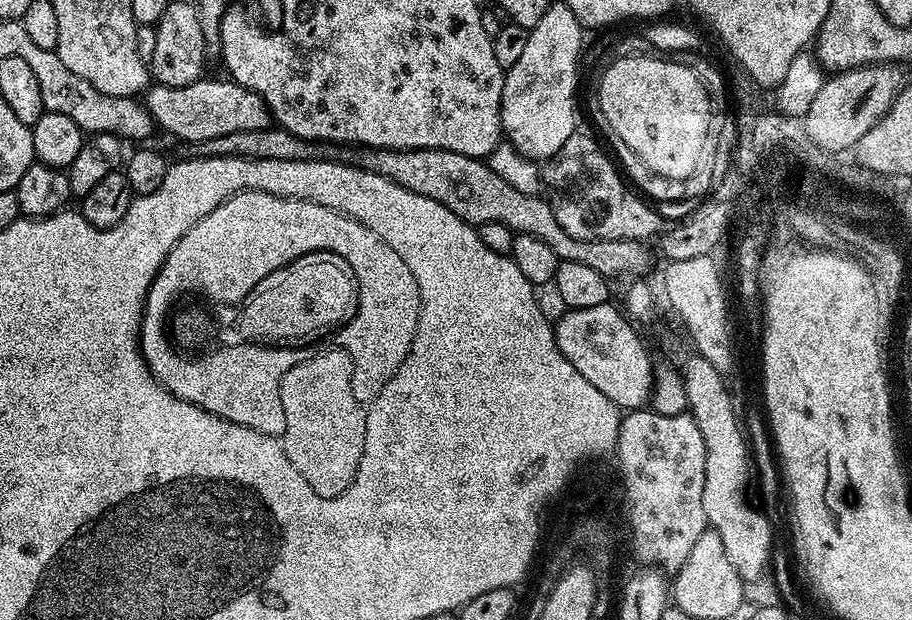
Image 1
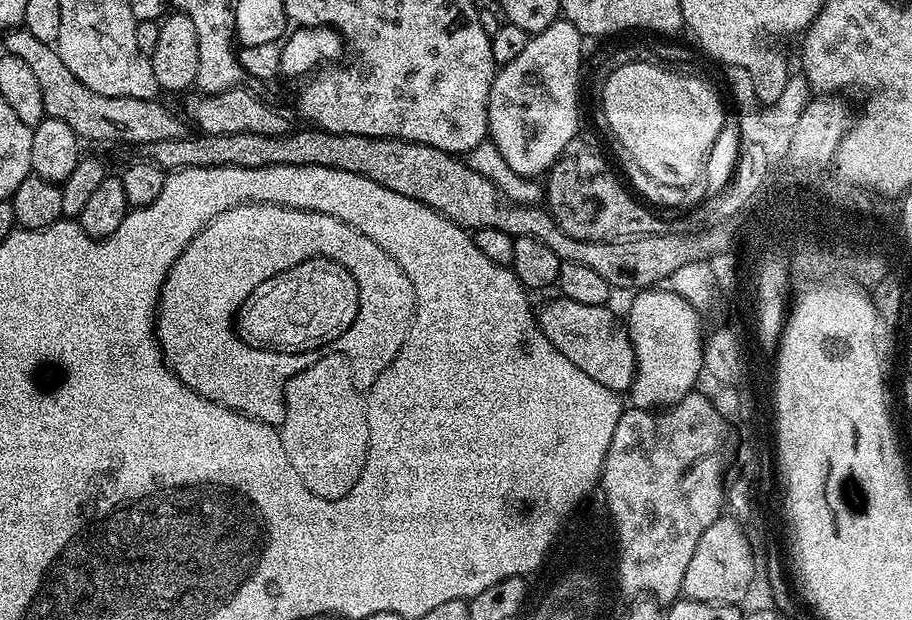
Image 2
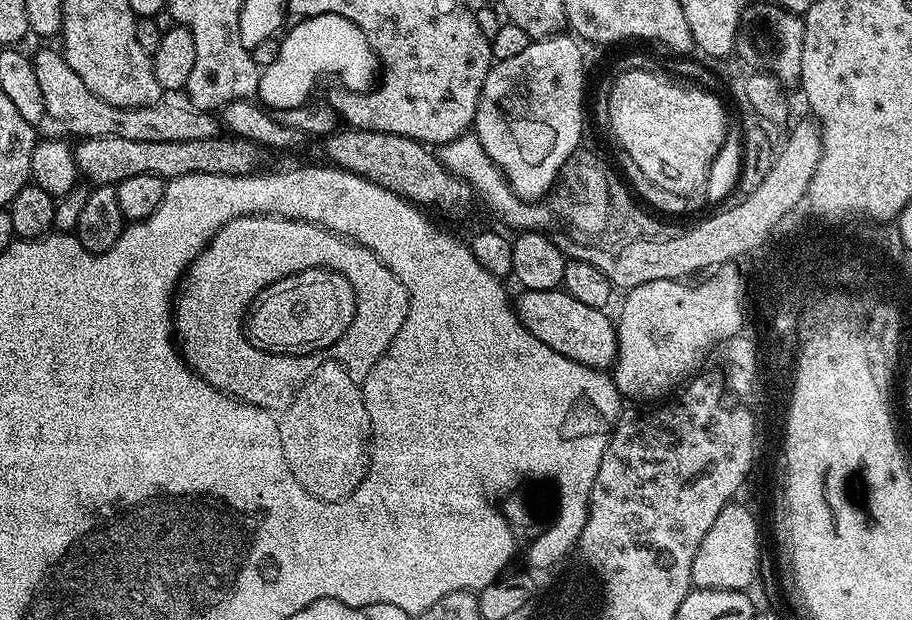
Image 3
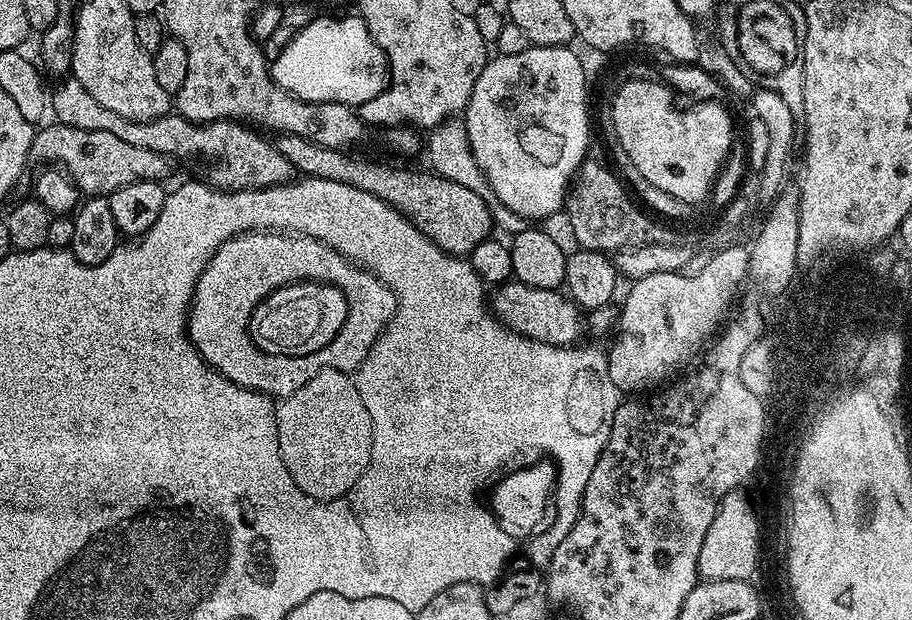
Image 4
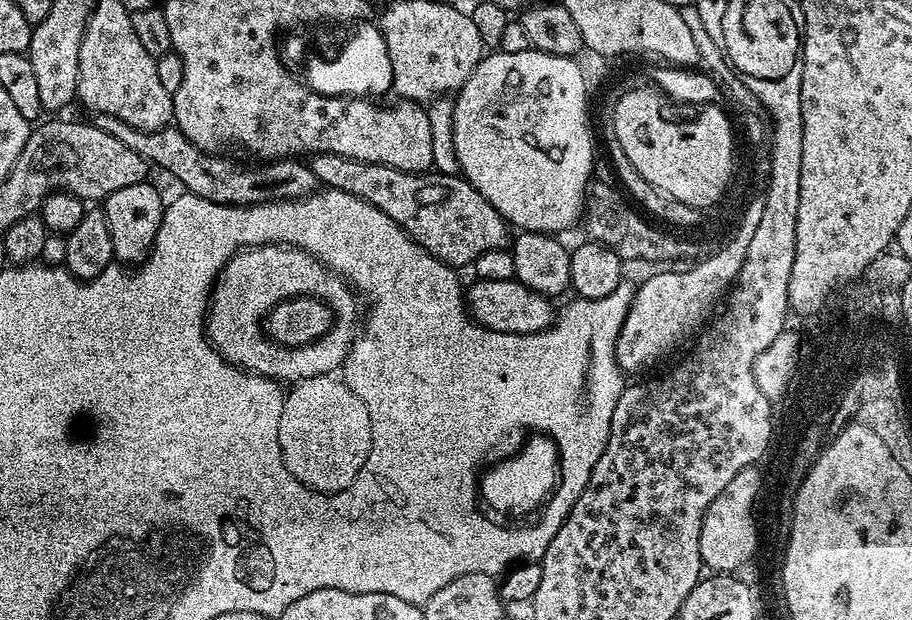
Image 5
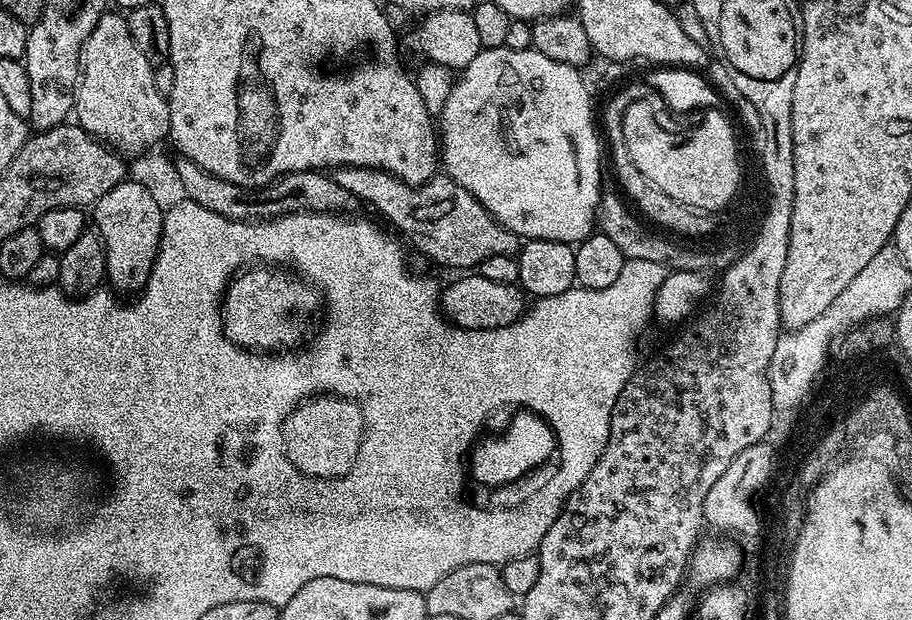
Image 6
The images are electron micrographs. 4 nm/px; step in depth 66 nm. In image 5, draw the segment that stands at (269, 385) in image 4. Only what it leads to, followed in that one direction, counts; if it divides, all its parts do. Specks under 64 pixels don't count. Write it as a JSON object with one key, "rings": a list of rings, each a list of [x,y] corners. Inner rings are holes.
{"rings":[[[256,244],[253,248],[241,248],[224,263],[224,269],[212,286],[208,302],[208,340],[216,352],[231,364],[284,386],[293,386],[315,376],[335,373],[338,364],[337,361],[336,364],[332,361],[331,351],[282,348],[265,336],[262,327],[264,317],[275,304],[281,304],[283,300],[295,296],[317,296],[334,310],[335,318],[340,321],[340,345],[335,348],[334,356],[337,356],[337,361],[344,361],[358,335],[356,319],[359,316],[361,319],[361,305],[359,308],[352,301],[354,292],[348,281],[342,279],[337,272],[332,272],[309,252],[293,248],[290,244]]]}

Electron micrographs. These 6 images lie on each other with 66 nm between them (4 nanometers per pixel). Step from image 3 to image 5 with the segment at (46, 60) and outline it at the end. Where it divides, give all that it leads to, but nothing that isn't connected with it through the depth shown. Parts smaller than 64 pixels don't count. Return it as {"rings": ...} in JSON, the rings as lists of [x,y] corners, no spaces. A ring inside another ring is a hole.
{"rings":[[[97,115],[94,122],[99,128],[106,130],[106,134],[114,134],[114,138],[118,138],[118,142],[130,146],[130,150],[134,150],[134,154],[138,154],[143,160],[148,161],[149,165],[156,167],[157,164],[158,167],[165,168],[181,184],[179,187],[183,191],[193,192],[198,198],[206,198],[215,204],[242,204],[247,206],[250,204],[265,204],[271,200],[297,200],[303,196],[309,196],[318,188],[314,174],[308,169],[307,163],[300,158],[260,162],[255,165],[257,168],[236,168],[234,161],[227,160],[227,155],[202,152],[198,146],[194,146],[194,142],[190,142],[190,138],[186,138],[186,134],[182,134],[180,129],[175,126],[159,128],[153,132],[139,132],[136,128],[132,128],[113,116]]]}

